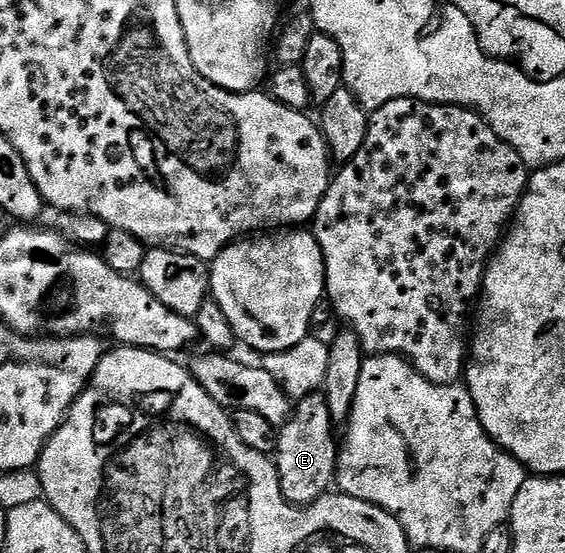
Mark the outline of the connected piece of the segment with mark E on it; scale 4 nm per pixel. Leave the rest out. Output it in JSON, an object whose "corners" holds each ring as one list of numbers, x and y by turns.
{"corners":[[323,395,298,400,292,406,289,422,280,426,275,464,277,478,281,481,281,493,290,505,312,506,313,502,325,496,332,481,334,484,339,473,339,437,333,434,333,428,335,422,331,407,327,407,327,399]]}

